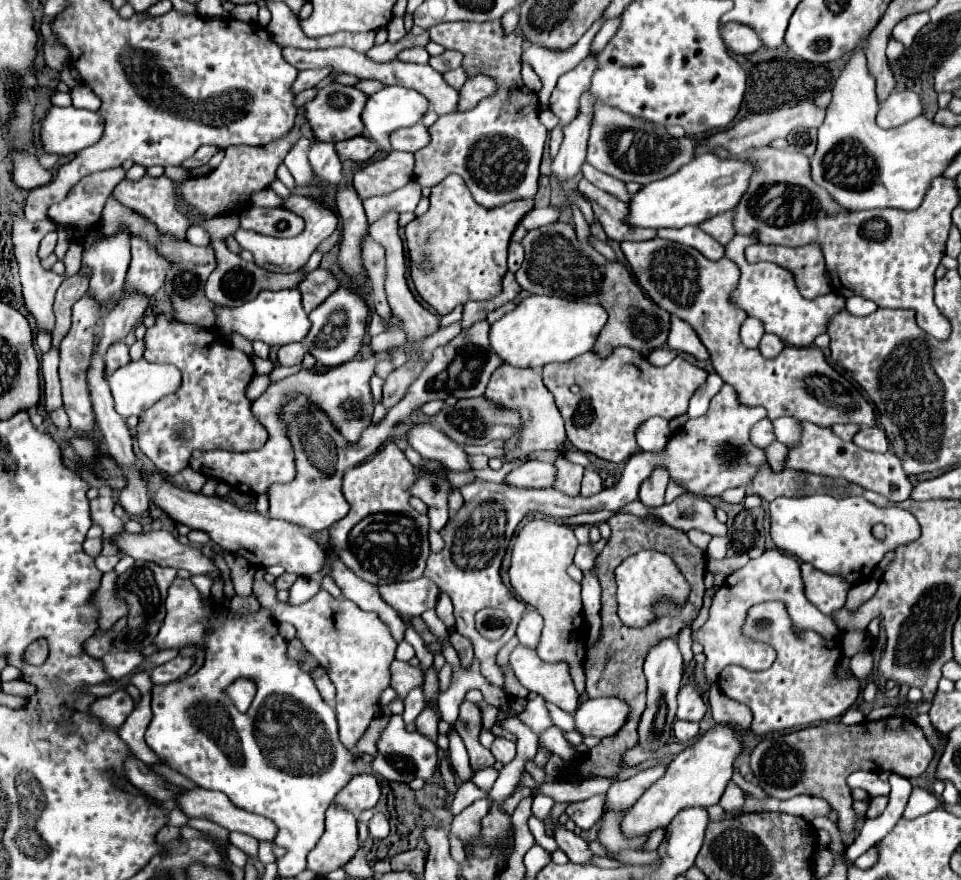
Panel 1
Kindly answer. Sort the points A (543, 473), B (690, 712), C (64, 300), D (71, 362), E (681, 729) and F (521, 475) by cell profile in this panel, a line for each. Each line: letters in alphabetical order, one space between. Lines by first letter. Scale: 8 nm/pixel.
A F
B
C
D
E

